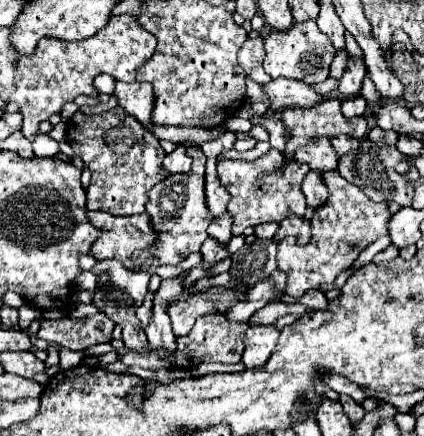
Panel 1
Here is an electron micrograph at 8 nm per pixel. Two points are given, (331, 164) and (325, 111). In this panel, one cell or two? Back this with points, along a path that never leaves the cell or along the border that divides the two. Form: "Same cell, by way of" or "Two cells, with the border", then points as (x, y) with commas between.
Two cells, with the border (294, 160), (294, 152), (298, 148), (308, 145), (309, 141), (319, 140), (320, 138), (327, 138), (329, 140)

